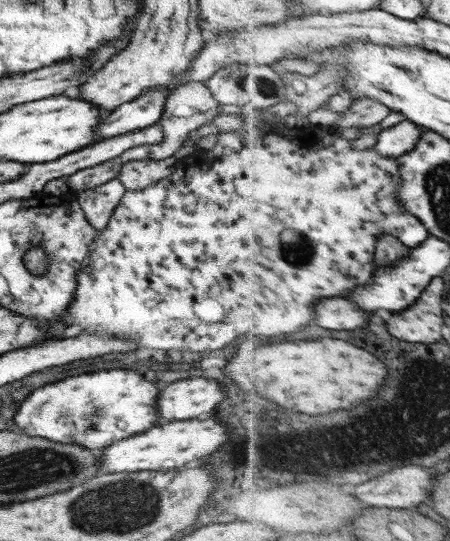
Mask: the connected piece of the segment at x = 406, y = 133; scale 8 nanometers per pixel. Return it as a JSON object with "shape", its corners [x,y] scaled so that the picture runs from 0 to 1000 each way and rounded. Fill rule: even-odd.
{"shape":[[[904,220],[851,238],[831,270],[851,290],[891,290],[927,270],[940,235]]]}

